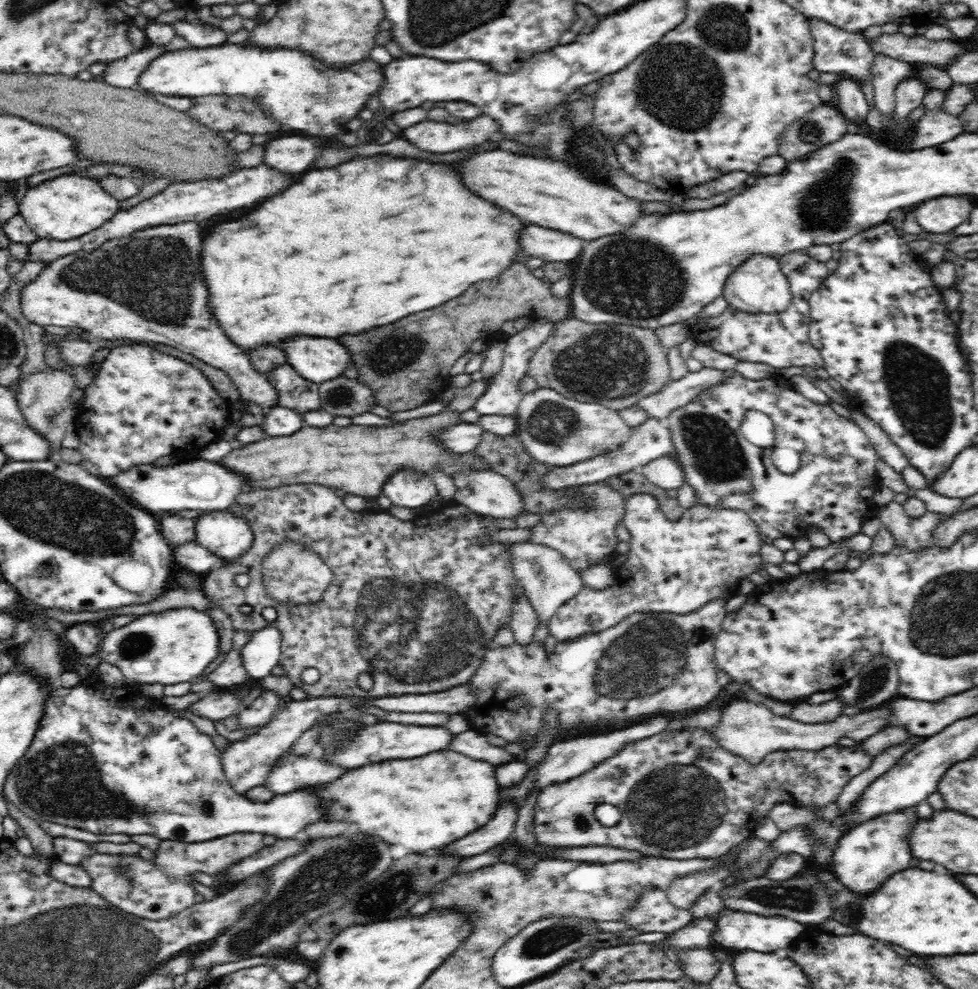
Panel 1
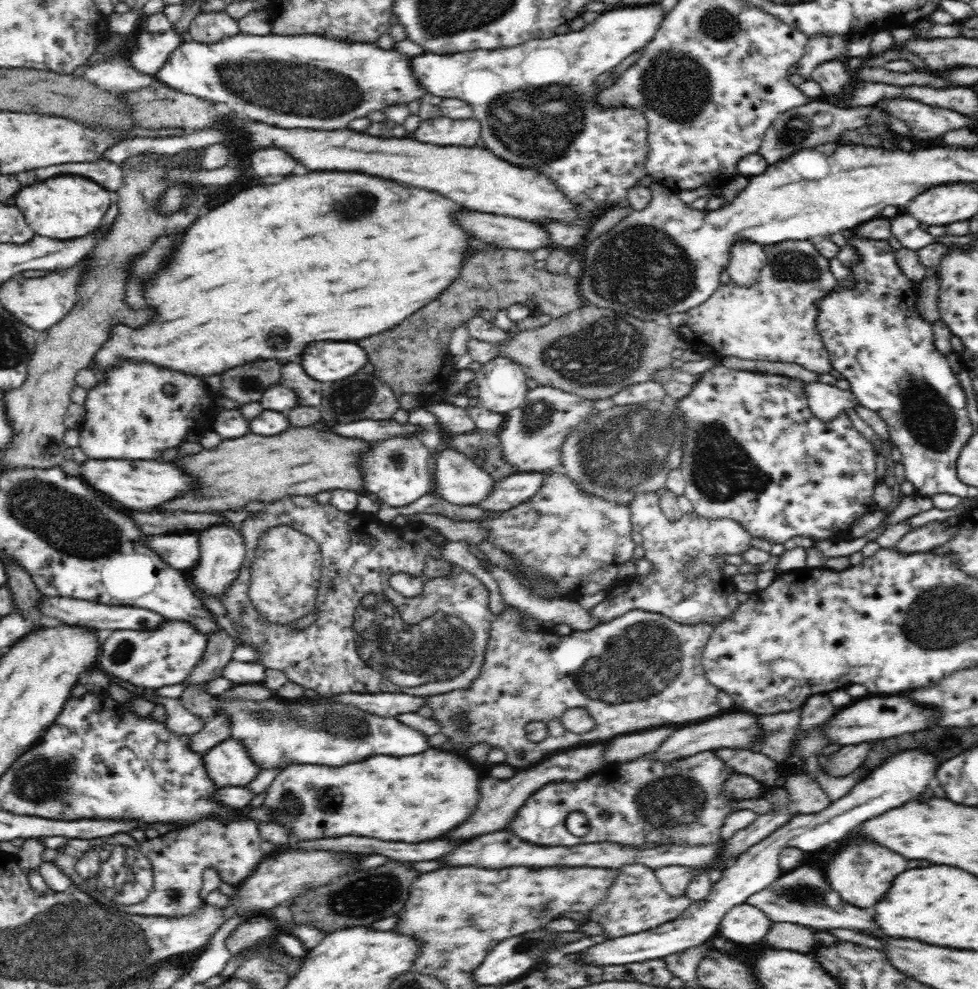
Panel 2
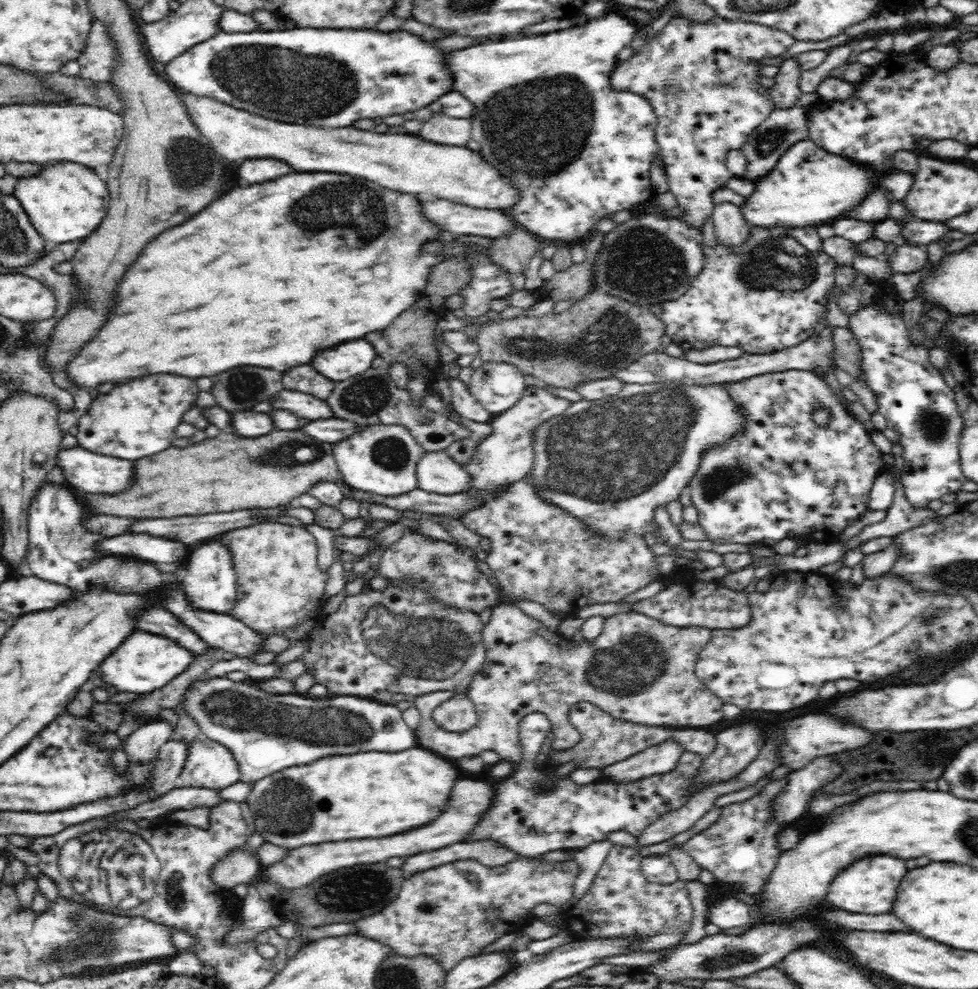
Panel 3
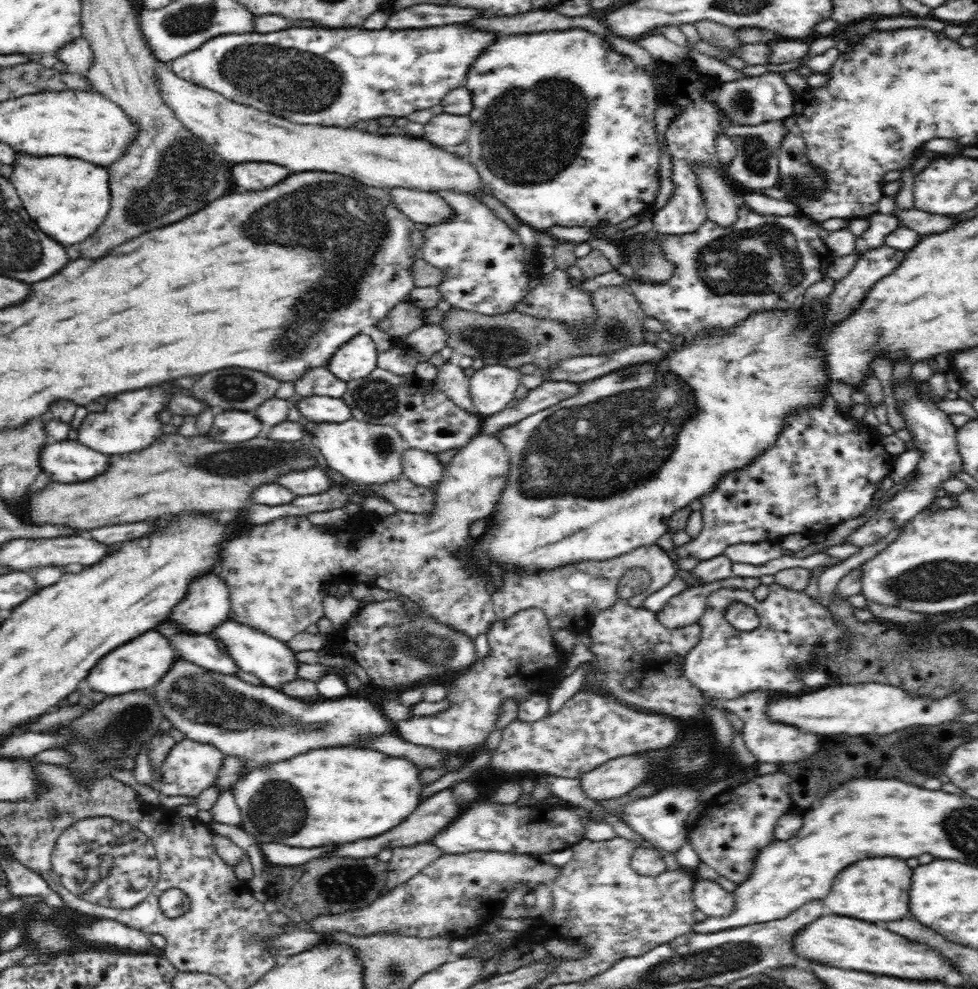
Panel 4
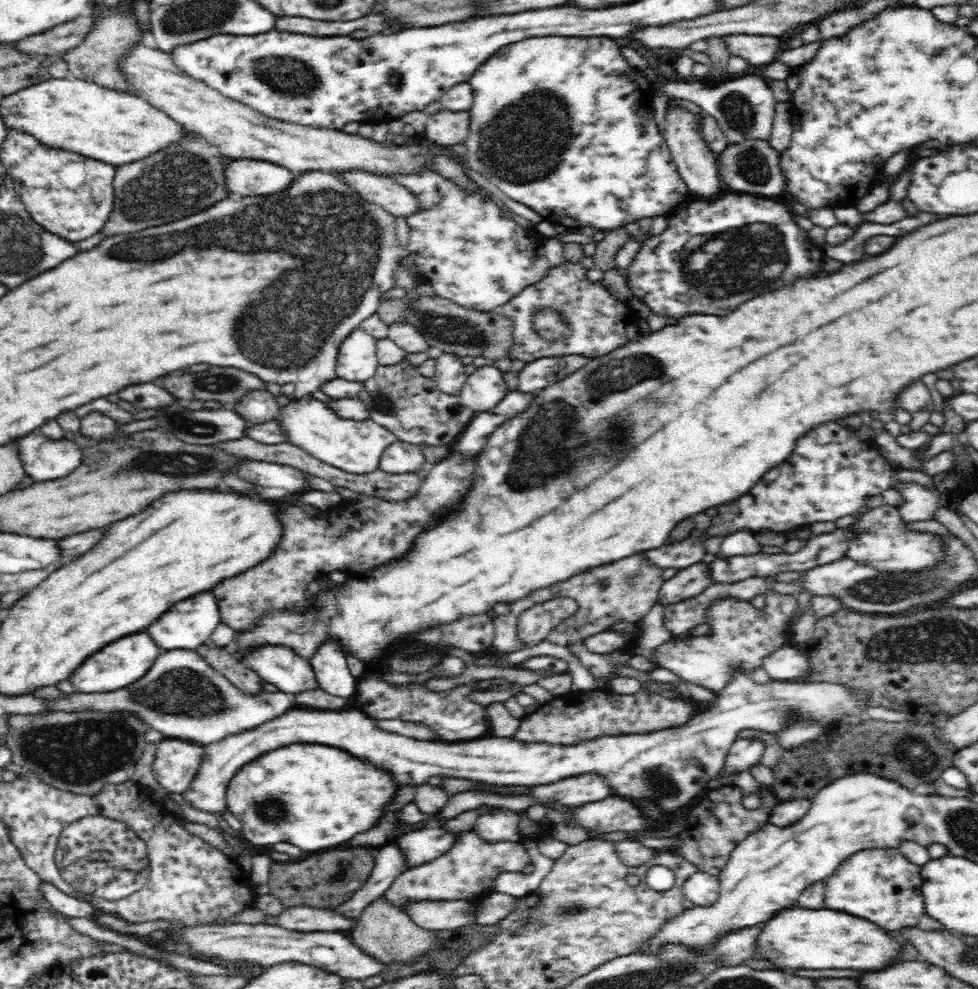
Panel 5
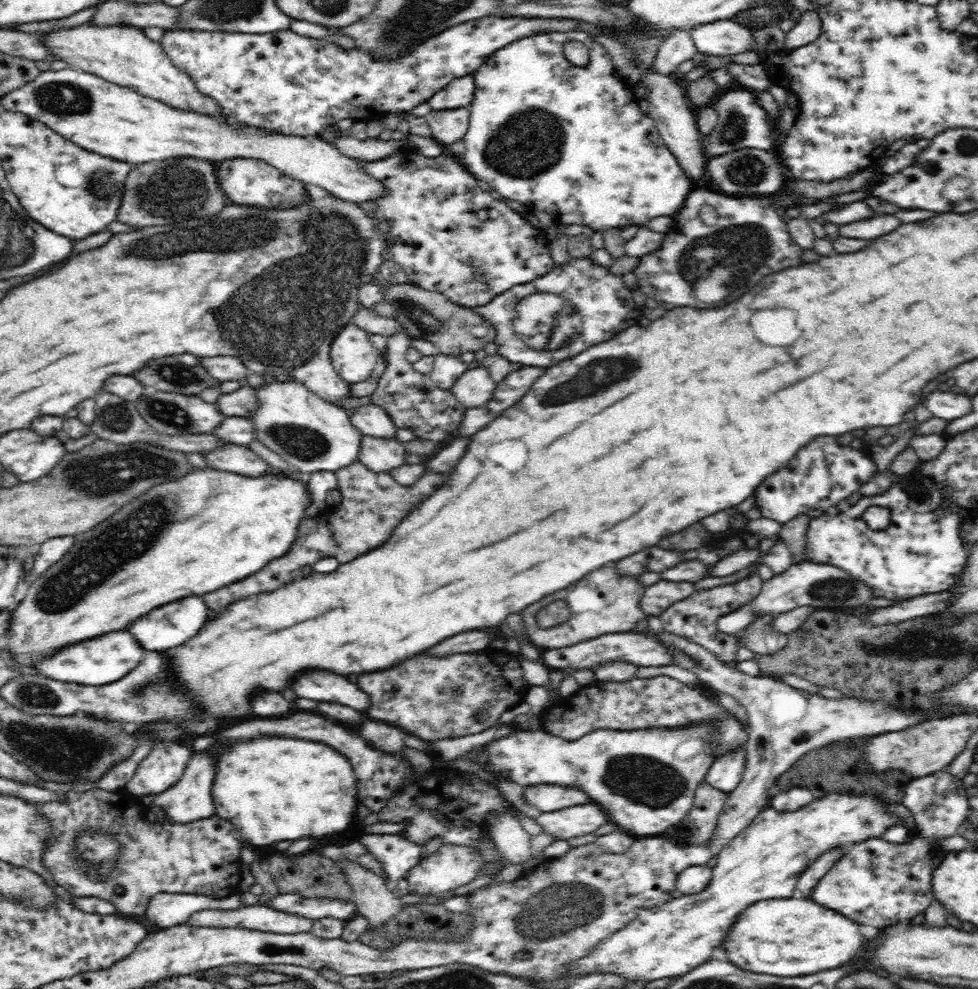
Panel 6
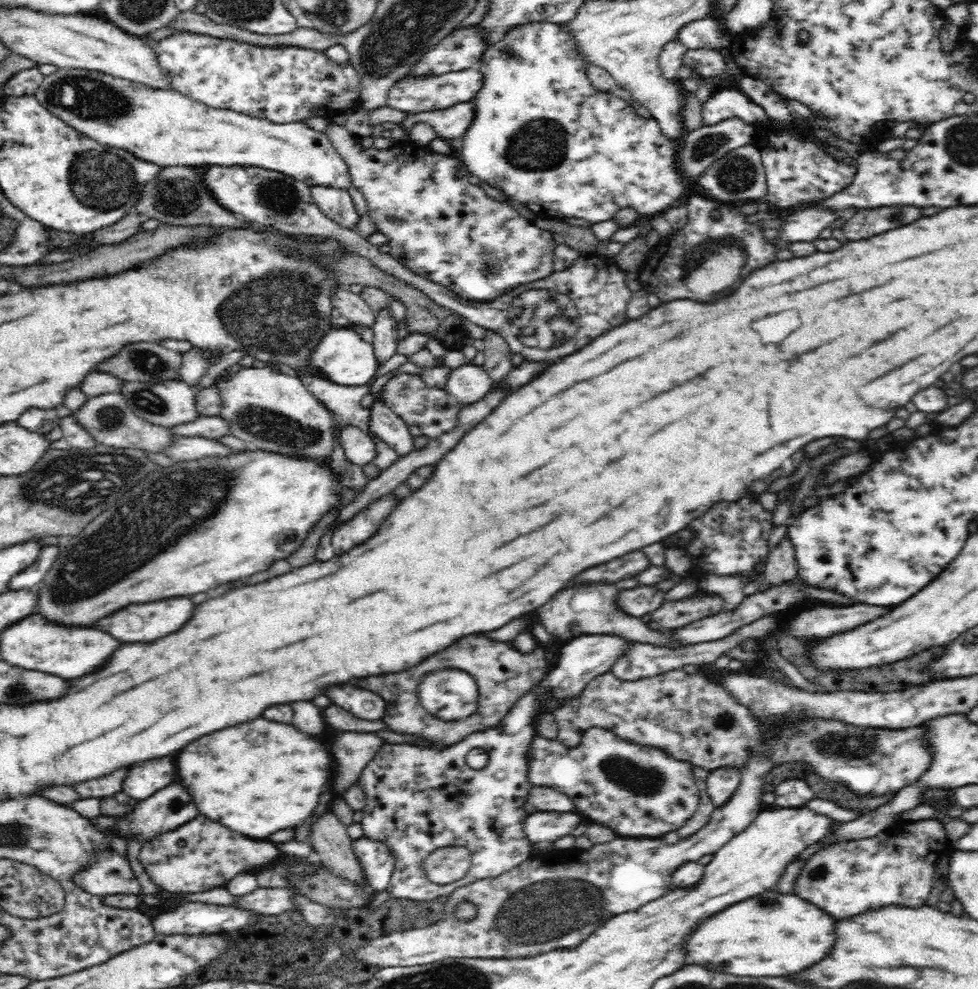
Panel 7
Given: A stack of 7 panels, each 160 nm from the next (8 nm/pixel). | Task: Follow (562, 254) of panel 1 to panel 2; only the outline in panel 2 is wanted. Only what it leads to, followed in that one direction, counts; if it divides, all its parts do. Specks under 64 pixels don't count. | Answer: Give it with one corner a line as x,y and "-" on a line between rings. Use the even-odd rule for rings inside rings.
480,212
458,214
456,218
472,236
498,247
532,252
540,248
568,250
555,244
550,233
538,223

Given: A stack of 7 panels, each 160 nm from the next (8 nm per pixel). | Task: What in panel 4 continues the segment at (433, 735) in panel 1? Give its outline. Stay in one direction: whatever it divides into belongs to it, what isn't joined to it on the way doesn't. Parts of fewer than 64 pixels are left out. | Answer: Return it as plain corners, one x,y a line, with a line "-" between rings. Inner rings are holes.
178,657
173,665
172,670
162,677
154,688
150,688
159,702
165,718
171,722
172,727
178,728
185,734
184,738
215,746
225,755
238,757
244,764
238,780
232,784
231,788
223,791
208,810
212,820
220,822
220,824
240,826
241,812
236,804
232,788
250,771
294,758
298,754
306,754
308,750
316,750
320,746
358,746
358,742
364,742
364,740
368,742
368,738
376,738
397,730
394,728
394,724
380,712
380,708
376,704
368,702
366,698
340,698
340,700
323,698
318,702
310,700
310,704
308,704
306,700
288,696
278,689
242,681
236,675
224,675
205,670
182,657

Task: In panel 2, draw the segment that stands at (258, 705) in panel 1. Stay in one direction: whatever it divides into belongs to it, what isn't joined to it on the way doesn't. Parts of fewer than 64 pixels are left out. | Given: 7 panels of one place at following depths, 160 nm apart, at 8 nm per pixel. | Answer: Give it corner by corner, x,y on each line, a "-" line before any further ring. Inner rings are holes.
215,714
200,732
191,736
191,749
200,754
207,753
213,746
230,738
231,718
227,714

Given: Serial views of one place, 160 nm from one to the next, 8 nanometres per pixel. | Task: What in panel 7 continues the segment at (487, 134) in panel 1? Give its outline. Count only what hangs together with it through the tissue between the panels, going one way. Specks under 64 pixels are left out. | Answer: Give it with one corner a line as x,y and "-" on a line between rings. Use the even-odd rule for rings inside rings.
463,102
444,110
421,112
406,117
399,123
402,127
404,139
410,139
411,129
417,122
425,122
432,126
438,138
450,140
450,138
462,138
474,118
474,103

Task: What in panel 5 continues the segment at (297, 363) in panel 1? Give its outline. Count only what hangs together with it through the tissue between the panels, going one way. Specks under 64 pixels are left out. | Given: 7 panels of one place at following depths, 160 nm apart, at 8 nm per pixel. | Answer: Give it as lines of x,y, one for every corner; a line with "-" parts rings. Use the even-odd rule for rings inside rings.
364,329
353,330
341,342
336,358
336,376
360,384
372,378
379,367
376,341

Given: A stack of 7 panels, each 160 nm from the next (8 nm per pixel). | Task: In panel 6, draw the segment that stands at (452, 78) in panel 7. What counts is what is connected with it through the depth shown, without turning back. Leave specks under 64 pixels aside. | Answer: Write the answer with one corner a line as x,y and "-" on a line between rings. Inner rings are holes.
464,76
464,78
456,78
434,94
429,100
429,105
433,110
452,110
452,108
462,108
468,106
472,102
474,96
474,78
472,76

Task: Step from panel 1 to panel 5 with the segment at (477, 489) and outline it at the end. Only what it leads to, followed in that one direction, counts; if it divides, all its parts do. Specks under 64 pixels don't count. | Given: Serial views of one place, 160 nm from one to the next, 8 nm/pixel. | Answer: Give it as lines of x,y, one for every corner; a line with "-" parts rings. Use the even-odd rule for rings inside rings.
393,442
382,454
381,470
390,474
417,474
426,470
426,457
418,445

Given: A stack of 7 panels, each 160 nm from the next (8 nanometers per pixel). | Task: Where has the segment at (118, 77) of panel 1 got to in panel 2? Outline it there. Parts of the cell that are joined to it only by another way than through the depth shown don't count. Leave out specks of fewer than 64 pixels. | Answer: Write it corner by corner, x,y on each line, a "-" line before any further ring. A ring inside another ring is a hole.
174,29
156,34
143,30
137,37
136,50
127,58
140,73
154,75
168,60
170,54
180,46
180,35

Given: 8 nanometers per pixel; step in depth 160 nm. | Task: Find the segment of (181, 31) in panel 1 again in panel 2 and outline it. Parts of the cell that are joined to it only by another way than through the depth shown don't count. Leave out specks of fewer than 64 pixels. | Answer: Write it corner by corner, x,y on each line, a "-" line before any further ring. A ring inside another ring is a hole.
202,11
190,22
188,32
192,42
198,42
199,44
216,44
216,42
220,42
220,39
231,37
239,33
238,23
236,22
237,19
228,15
227,11

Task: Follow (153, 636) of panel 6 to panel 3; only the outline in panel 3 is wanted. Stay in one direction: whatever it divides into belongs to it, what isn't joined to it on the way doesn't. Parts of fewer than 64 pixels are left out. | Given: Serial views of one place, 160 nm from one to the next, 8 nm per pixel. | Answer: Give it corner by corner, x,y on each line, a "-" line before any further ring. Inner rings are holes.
205,540
204,546
192,550
190,560
184,569
182,584
190,604
200,610
229,613
237,597
237,572
233,565
233,556
220,540

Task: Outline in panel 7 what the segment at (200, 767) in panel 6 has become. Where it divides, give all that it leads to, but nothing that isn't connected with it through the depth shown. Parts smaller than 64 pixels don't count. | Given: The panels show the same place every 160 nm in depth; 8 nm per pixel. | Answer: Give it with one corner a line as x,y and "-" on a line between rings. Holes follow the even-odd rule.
174,782
174,784
170,784
170,786
155,792
152,796
141,800
135,806
132,814
127,814
125,819
124,816
118,817
118,828
122,836
130,840
132,834
137,834
143,842
150,840
156,834
176,830
184,823
190,822
192,818
198,816
198,810
196,810
196,804
192,802
192,794
180,782

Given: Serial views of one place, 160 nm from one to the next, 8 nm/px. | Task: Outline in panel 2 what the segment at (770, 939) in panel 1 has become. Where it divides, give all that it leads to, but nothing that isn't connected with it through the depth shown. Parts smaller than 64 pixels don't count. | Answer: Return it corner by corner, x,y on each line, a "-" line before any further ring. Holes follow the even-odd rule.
743,903
730,908
724,915
719,935
737,946
761,948
773,924
760,909

